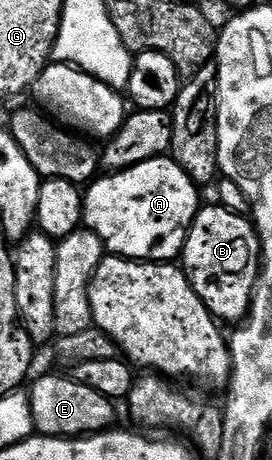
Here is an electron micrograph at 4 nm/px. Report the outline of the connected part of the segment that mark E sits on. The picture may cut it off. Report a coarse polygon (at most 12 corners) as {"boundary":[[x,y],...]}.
{"boundary":[[63,376],[29,388],[34,431],[86,438],[116,405]]}

